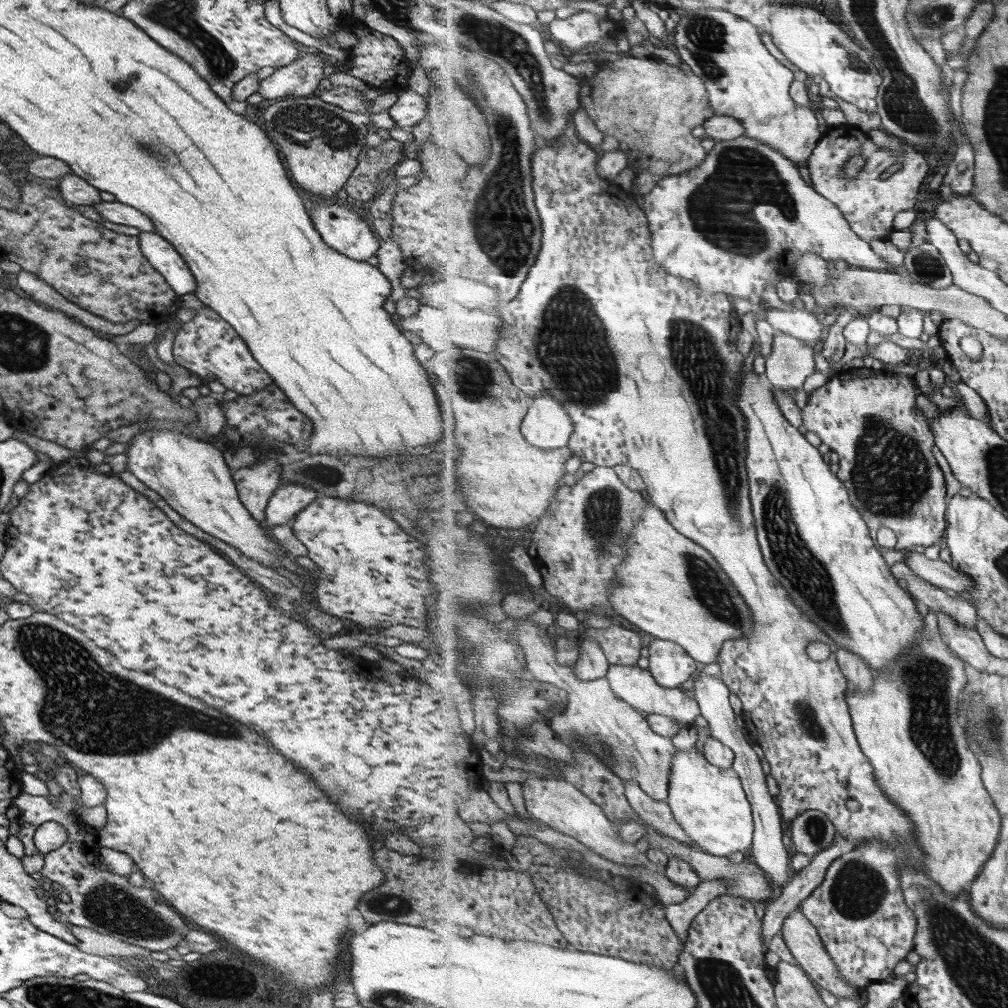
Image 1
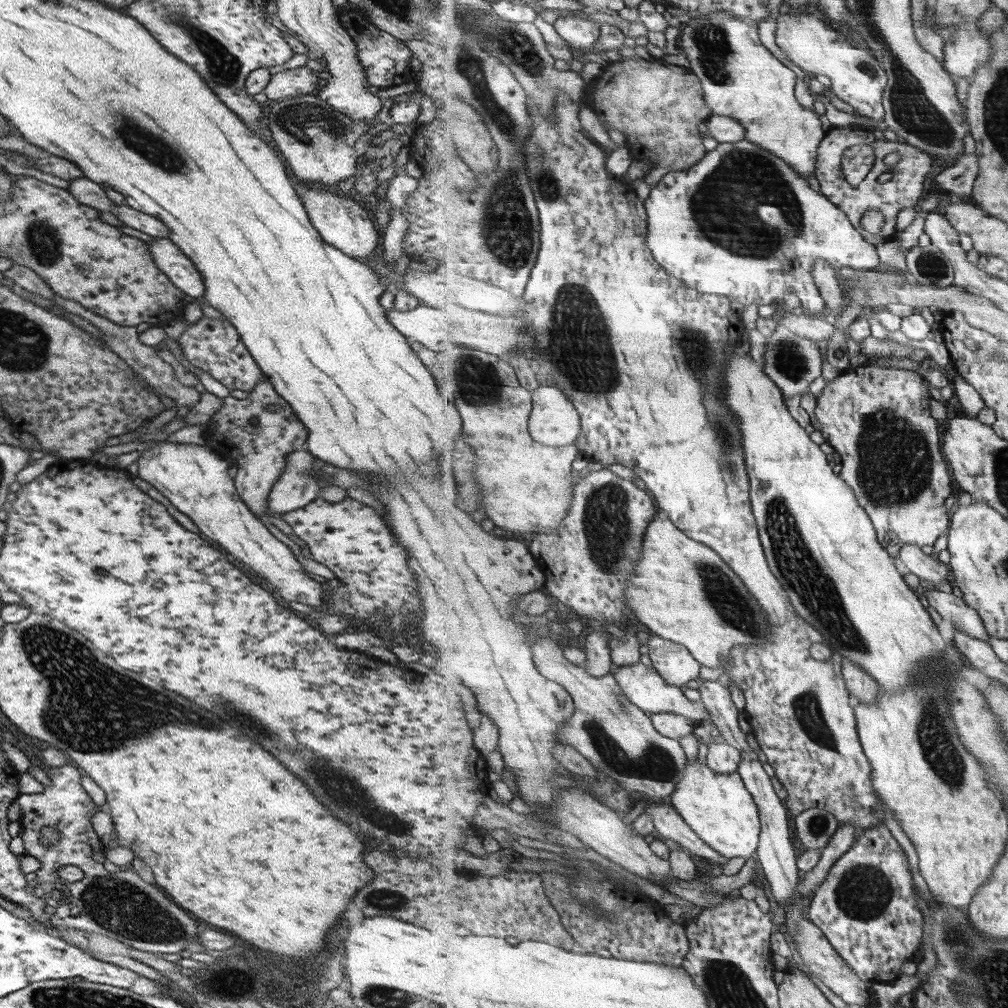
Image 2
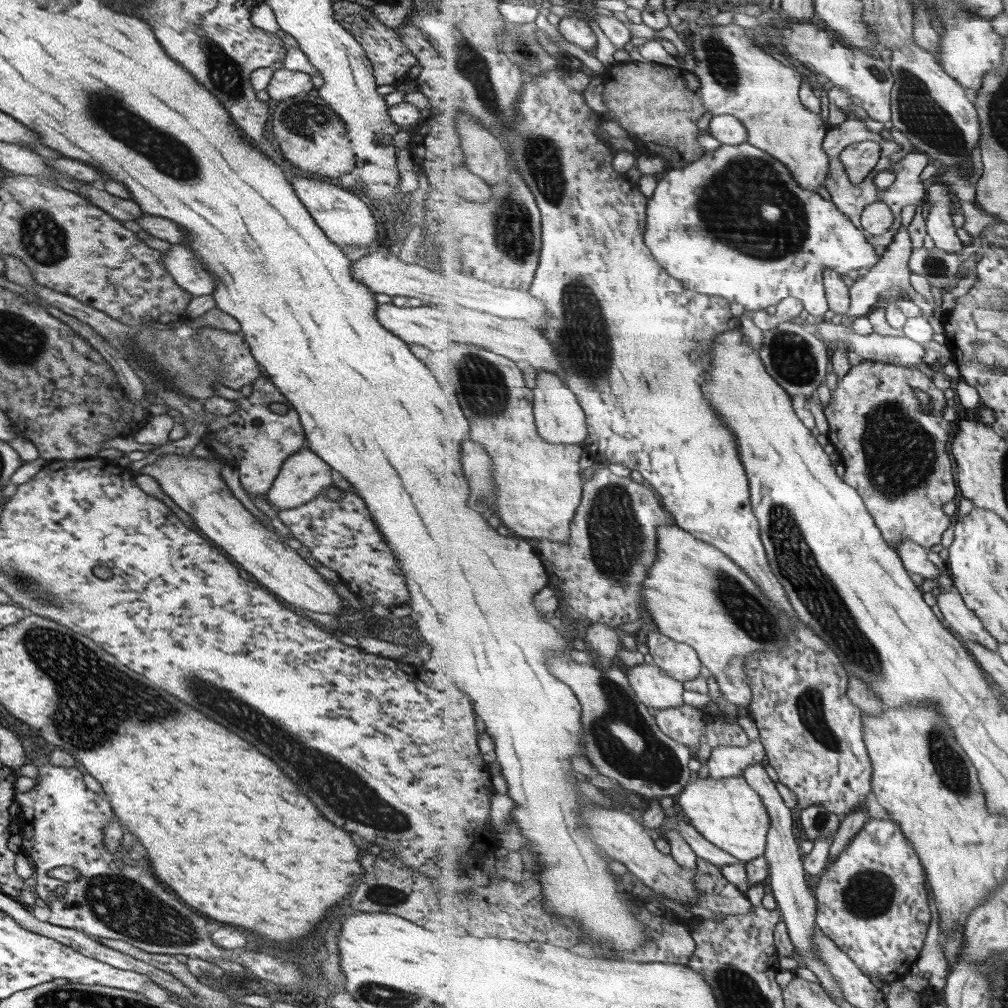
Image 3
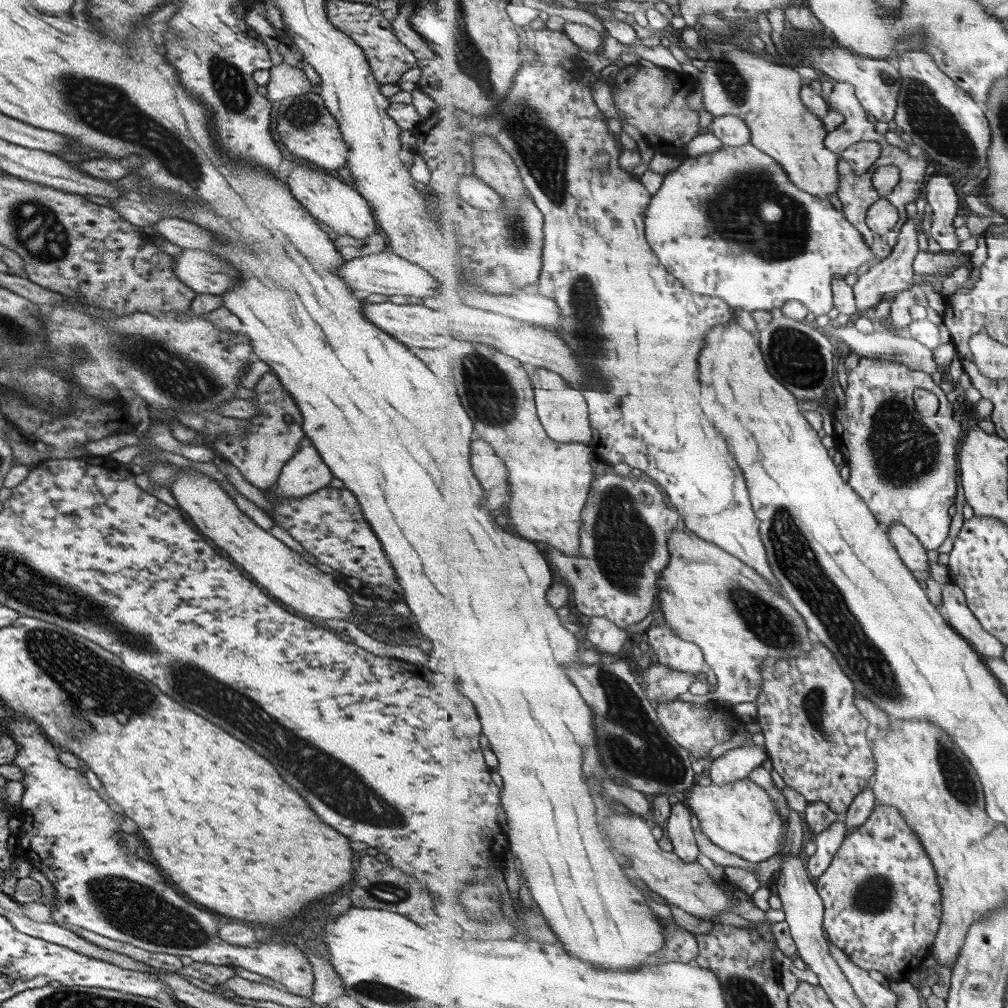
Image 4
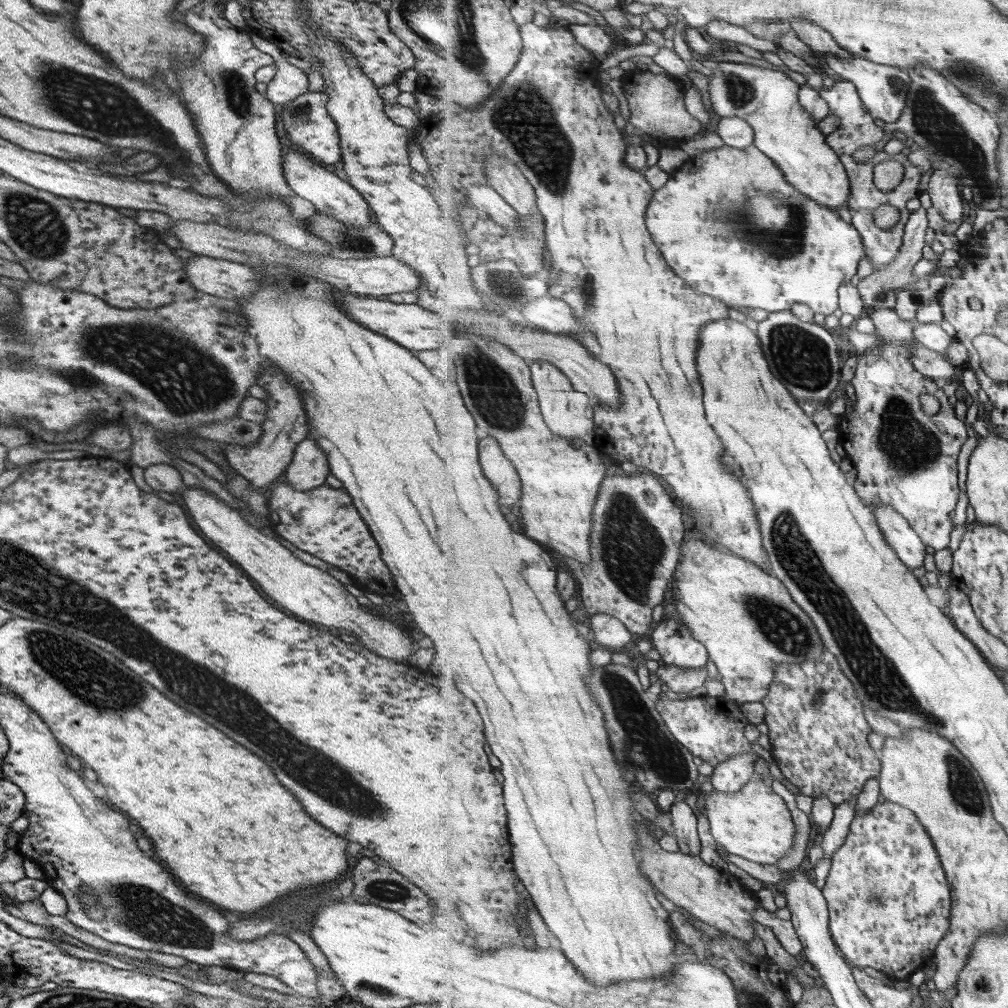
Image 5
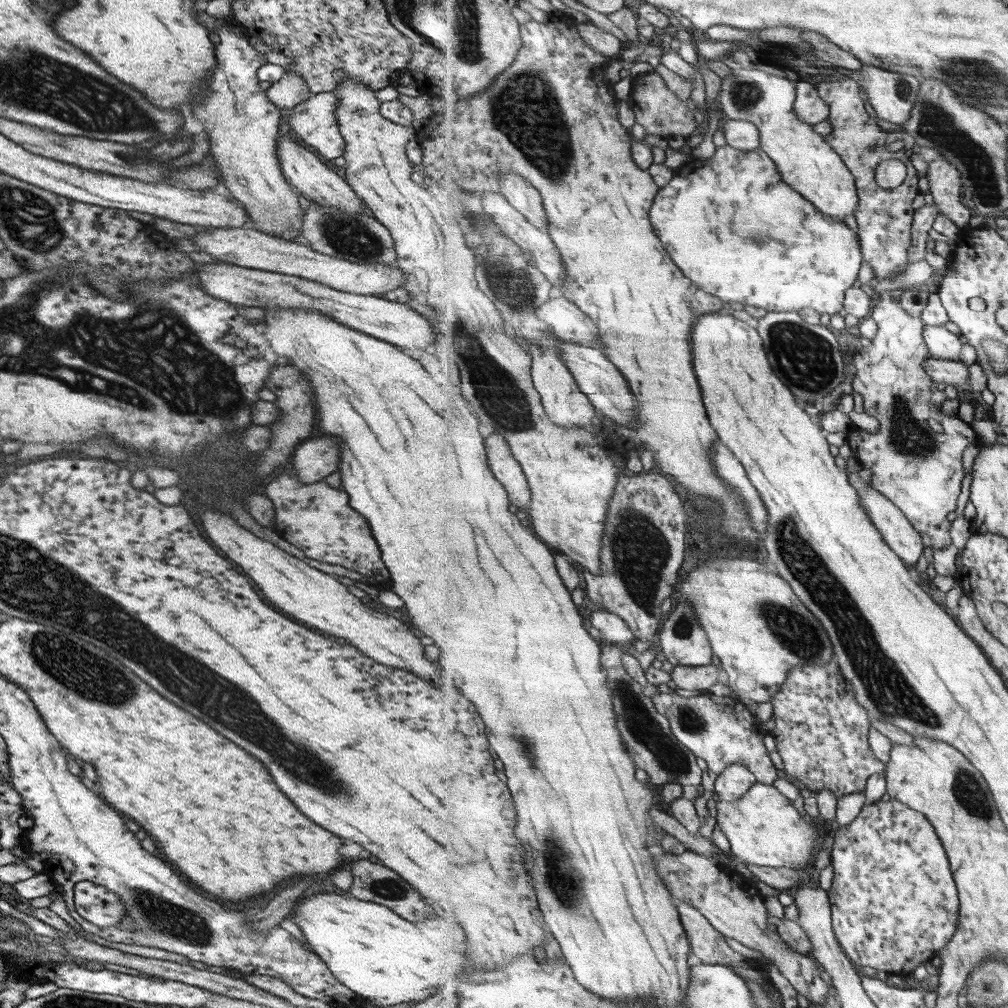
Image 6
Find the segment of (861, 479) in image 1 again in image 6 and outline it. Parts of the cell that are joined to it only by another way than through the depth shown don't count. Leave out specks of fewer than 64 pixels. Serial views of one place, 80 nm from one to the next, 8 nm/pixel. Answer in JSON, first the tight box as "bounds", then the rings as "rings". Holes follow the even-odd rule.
{"bounds":[847,291,982,549],"rings":[[[890,291],[881,293],[878,303],[872,307],[871,316],[877,321],[877,336],[871,341],[865,353],[852,359],[857,367],[852,378],[852,388],[862,396],[864,412],[878,420],[879,429],[876,434],[871,434],[854,426],[853,434],[847,434],[847,445],[861,466],[872,471],[869,482],[886,494],[905,513],[919,533],[927,534],[935,548],[943,549],[952,544],[949,532],[951,522],[947,520],[947,516],[951,512],[956,512],[959,494],[963,488],[966,475],[963,468],[963,454],[967,446],[982,442],[971,422],[963,422],[957,415],[942,409],[947,396],[944,391],[937,388],[937,383],[924,369],[924,362],[931,355],[923,334],[925,321],[909,314],[899,303],[899,298],[895,300],[893,292]],[[929,418],[941,422],[945,432],[935,433],[927,422]]]}

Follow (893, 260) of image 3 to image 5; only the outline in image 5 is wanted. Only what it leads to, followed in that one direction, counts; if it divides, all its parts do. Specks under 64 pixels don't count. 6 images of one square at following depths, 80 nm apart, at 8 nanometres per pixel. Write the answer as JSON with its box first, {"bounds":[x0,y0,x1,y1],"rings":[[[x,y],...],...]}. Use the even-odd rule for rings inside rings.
{"bounds":[858,207,929,309],"rings":[[[919,207],[916,211],[912,211],[909,222],[905,227],[904,243],[898,257],[887,266],[874,267],[874,271],[858,283],[858,288],[862,292],[867,308],[873,309],[883,297],[882,294],[885,294],[887,290],[897,292],[905,288],[912,288],[913,282],[916,281],[916,277],[913,277],[913,268],[915,268],[917,262],[924,258],[924,248],[928,244],[925,241],[927,240],[927,228],[929,228],[927,214],[929,214],[927,208]]]}

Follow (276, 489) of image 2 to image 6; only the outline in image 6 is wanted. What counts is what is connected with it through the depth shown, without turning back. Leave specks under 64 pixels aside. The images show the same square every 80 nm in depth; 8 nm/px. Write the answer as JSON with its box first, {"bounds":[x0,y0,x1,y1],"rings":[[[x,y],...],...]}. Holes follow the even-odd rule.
{"bounds":[292,437,340,484],"rings":[[[333,437],[305,439],[293,454],[292,469],[303,484],[324,480],[340,461],[340,444]]]}

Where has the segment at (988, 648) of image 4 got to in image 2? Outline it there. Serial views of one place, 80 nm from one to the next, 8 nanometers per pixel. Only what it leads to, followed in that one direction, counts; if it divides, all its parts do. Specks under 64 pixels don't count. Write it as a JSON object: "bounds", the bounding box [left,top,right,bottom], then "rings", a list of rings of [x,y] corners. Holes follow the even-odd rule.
{"bounds":[924,586,991,642],"rings":[[[931,586],[924,593],[931,604],[931,609],[939,611],[945,620],[949,620],[954,625],[955,629],[973,638],[989,642],[991,634],[986,629],[979,611],[969,607],[963,597],[959,598],[957,594],[938,592]]]}

